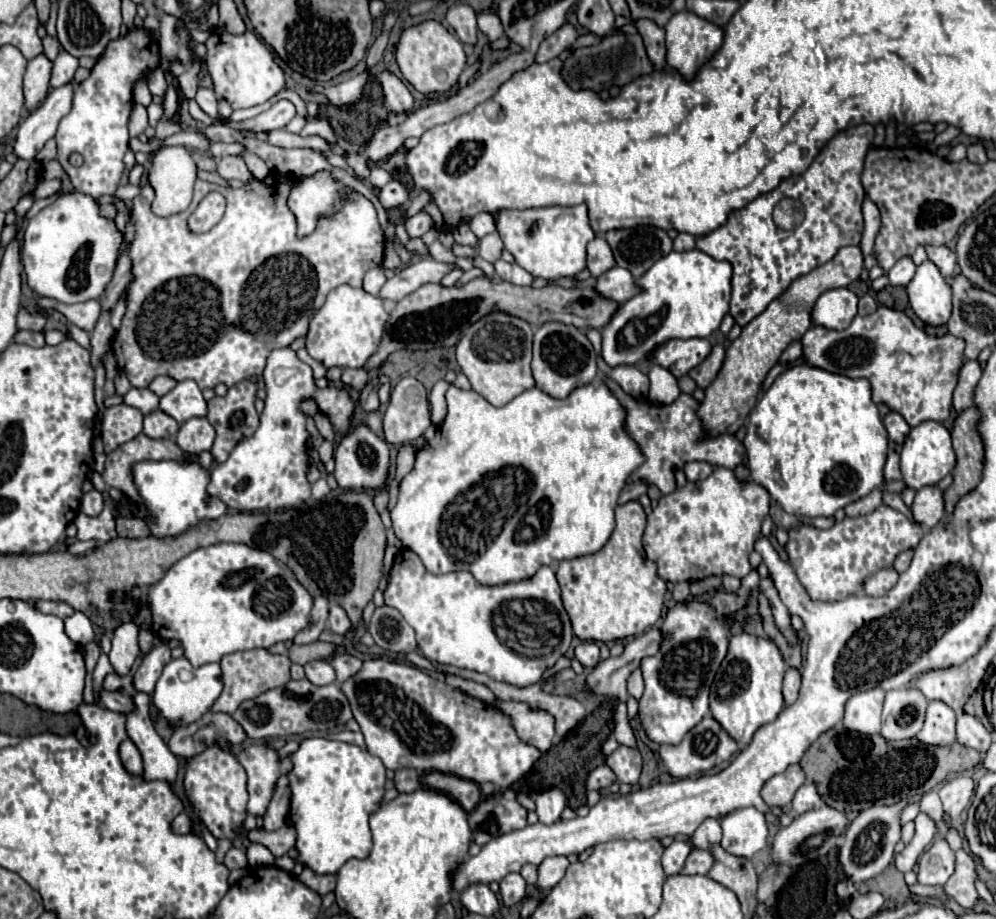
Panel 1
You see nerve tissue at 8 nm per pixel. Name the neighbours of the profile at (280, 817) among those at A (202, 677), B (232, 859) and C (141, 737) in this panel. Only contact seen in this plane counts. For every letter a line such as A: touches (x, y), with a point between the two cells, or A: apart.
A: apart
B: apart
C: apart

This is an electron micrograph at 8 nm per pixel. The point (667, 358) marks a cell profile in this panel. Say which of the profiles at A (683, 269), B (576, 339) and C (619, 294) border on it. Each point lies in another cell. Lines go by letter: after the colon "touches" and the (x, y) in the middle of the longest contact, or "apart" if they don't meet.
A: touches (674, 339)
B: apart
C: apart

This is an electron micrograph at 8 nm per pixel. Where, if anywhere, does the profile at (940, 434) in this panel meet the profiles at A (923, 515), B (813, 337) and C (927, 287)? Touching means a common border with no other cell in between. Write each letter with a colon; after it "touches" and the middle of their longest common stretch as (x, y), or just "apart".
A: touches (926, 485)
B: touches (927, 419)
C: apart

